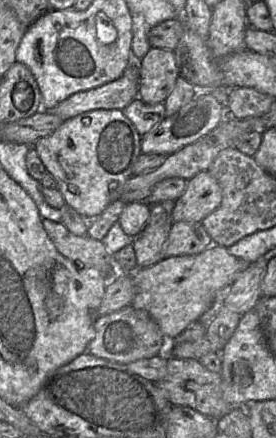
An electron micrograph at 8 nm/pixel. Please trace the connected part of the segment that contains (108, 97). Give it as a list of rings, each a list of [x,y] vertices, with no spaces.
[[[131,61],[116,80],[77,92],[57,104],[51,112],[67,120],[96,109],[125,109],[139,94],[139,61]]]

